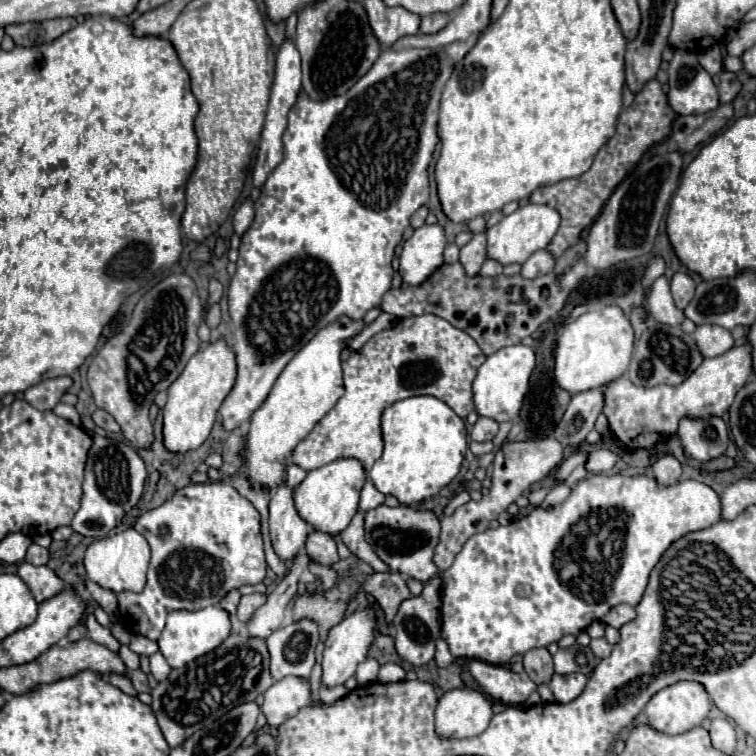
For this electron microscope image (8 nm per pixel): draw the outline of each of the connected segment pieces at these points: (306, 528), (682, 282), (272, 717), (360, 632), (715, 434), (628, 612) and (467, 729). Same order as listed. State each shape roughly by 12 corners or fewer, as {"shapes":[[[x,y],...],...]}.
{"shapes":[[[297,464],[271,492],[269,532],[285,562],[305,546],[311,526],[299,516],[293,490],[307,472]],[[675,272],[671,294],[677,308],[685,308],[695,282],[689,274]],[[277,680],[261,710],[269,726],[281,726],[303,706],[315,706],[309,680]],[[357,610],[325,642],[321,686],[355,674],[373,640],[371,610]],[[719,416],[681,418],[689,458],[723,456],[729,434]],[[619,604],[603,616],[603,622],[621,628],[637,616],[629,604]],[[449,690],[435,710],[439,738],[479,736],[491,702]]]}

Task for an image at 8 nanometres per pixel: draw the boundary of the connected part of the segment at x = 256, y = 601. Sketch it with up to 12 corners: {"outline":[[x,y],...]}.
{"outline":[[265,594],[241,596],[237,618],[251,620],[259,606],[267,600]]}

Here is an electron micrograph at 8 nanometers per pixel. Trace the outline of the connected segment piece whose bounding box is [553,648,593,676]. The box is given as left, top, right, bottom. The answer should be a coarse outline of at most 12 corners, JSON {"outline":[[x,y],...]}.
{"outline":[[559,648],[553,656],[555,672],[591,674],[591,666],[579,666],[575,648]]}

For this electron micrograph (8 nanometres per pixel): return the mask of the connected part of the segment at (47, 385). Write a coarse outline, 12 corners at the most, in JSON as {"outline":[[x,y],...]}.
{"outline":[[69,376],[43,380],[25,390],[37,410],[53,410],[71,388]]}

